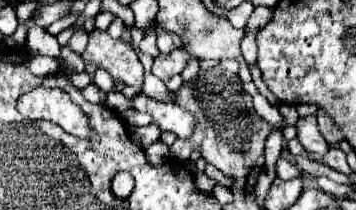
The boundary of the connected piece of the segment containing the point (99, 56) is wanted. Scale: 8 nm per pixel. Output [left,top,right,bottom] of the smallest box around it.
[82,28,142,88]

